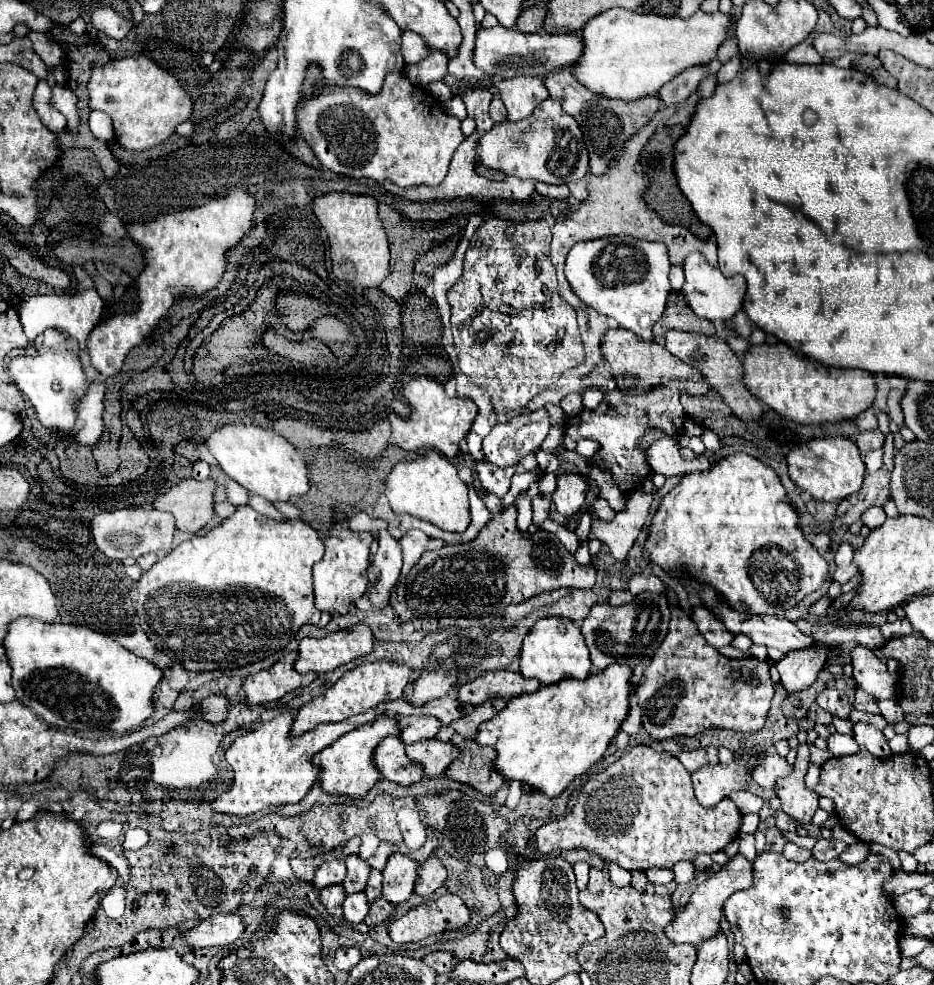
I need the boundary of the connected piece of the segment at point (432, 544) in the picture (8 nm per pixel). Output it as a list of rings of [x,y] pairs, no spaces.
[[[422,530],[408,532],[404,538],[400,538],[400,546],[402,546],[402,556],[404,556],[404,566],[402,566],[402,576],[408,574],[408,570],[422,558],[422,554],[426,550],[437,550],[445,545],[443,540],[430,538],[426,536]]]

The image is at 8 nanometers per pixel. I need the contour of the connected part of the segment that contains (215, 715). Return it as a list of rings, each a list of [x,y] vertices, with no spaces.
[[[212,694],[212,696],[204,698],[196,708],[206,722],[220,724],[220,722],[226,720],[228,706],[230,706],[230,700],[224,694]]]

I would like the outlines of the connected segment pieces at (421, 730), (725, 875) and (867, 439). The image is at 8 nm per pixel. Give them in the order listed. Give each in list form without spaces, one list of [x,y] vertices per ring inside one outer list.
[[[400,716],[398,726],[400,726],[400,740],[404,744],[414,744],[420,740],[434,738],[442,724],[440,720],[430,716]]]
[[[736,854],[726,866],[722,866],[718,872],[710,872],[710,876],[692,892],[690,900],[686,906],[682,906],[676,912],[676,918],[664,928],[664,934],[674,942],[674,944],[692,944],[700,946],[704,940],[710,940],[720,932],[720,918],[722,918],[722,904],[730,894],[736,890],[746,890],[752,884],[752,864]]]
[[[868,430],[868,432],[862,432],[858,438],[856,438],[856,446],[862,454],[870,452],[870,450],[876,450],[876,448],[882,448],[884,444],[884,434],[880,430]]]

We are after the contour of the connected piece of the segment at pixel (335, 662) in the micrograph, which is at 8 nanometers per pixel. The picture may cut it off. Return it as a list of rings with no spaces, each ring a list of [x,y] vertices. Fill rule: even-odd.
[[[366,624],[350,628],[350,632],[334,632],[326,638],[304,638],[300,642],[300,656],[296,670],[306,672],[332,672],[354,658],[366,656],[374,650],[374,634]]]

